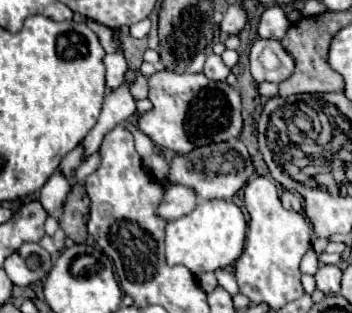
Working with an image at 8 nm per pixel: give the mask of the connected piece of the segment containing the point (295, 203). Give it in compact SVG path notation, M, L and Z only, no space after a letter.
M284 190L282 196L280 196L280 200L282 200L282 206L284 206L284 208L294 210L294 212L302 212L302 200L300 200L300 196L298 196L296 192Z

